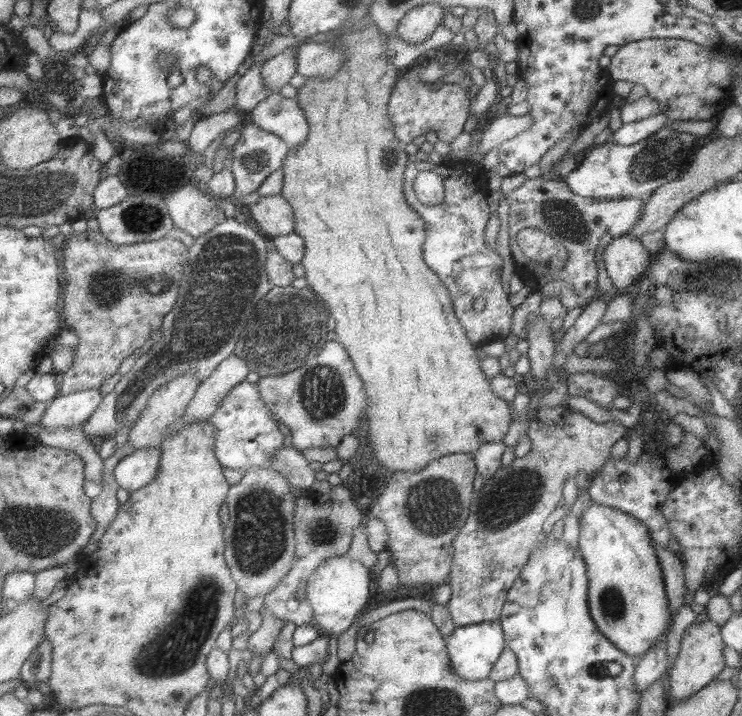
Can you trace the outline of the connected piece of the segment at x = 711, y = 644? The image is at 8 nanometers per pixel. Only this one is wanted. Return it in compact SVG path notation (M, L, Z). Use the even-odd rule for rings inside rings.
M708 619L699 624L692 623L686 628L680 639L678 654L667 670L665 678L667 692L675 700L685 700L685 698L689 698L697 690L701 690L706 684L709 684L725 668L722 652L724 647L725 644L720 638L720 628L717 627L715 622Z

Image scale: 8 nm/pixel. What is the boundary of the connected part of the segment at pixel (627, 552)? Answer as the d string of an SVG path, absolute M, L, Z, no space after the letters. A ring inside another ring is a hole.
M592 500L578 523L577 552L585 563L589 614L598 632L617 650L635 658L636 665L668 630L671 616L654 543L645 525L633 515Z

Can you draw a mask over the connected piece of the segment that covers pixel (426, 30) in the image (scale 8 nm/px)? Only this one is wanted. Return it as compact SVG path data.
M433 1L423 4L402 19L398 33L409 43L425 43L443 23L445 11L446 8Z

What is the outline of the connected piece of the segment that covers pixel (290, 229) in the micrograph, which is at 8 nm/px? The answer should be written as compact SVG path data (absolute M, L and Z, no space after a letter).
M282 194L260 197L249 211L251 222L271 238L296 232L295 209Z

